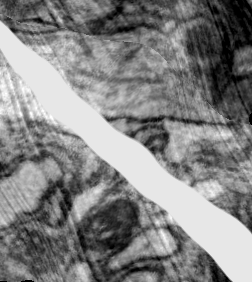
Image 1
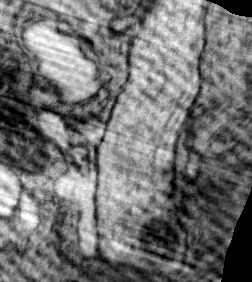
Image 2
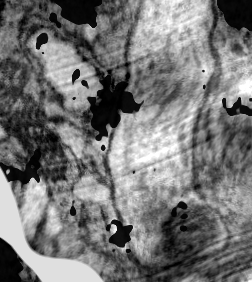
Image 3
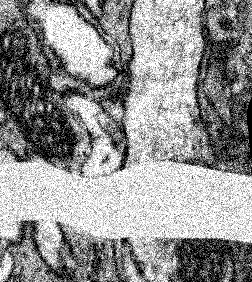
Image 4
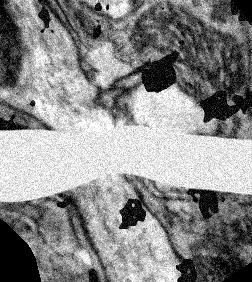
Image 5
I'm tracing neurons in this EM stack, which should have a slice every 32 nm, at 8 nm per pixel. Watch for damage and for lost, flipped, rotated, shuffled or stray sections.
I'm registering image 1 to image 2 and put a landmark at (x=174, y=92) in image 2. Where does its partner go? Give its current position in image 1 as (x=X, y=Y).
(x=74, y=52)

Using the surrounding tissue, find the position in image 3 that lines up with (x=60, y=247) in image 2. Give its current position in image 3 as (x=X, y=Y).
(x=95, y=242)

